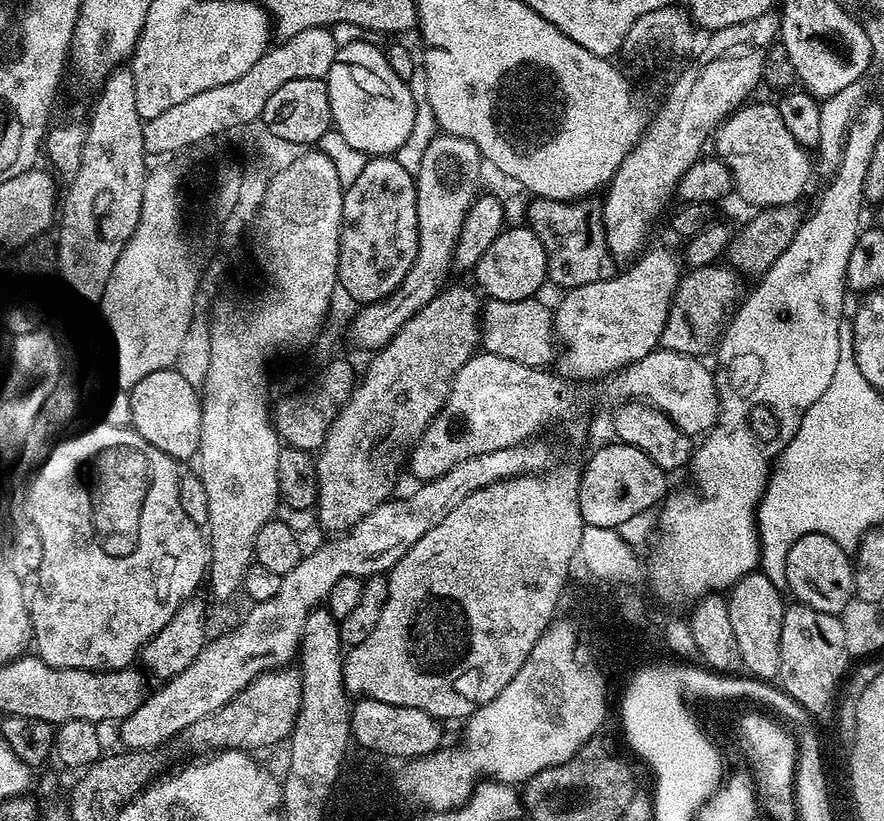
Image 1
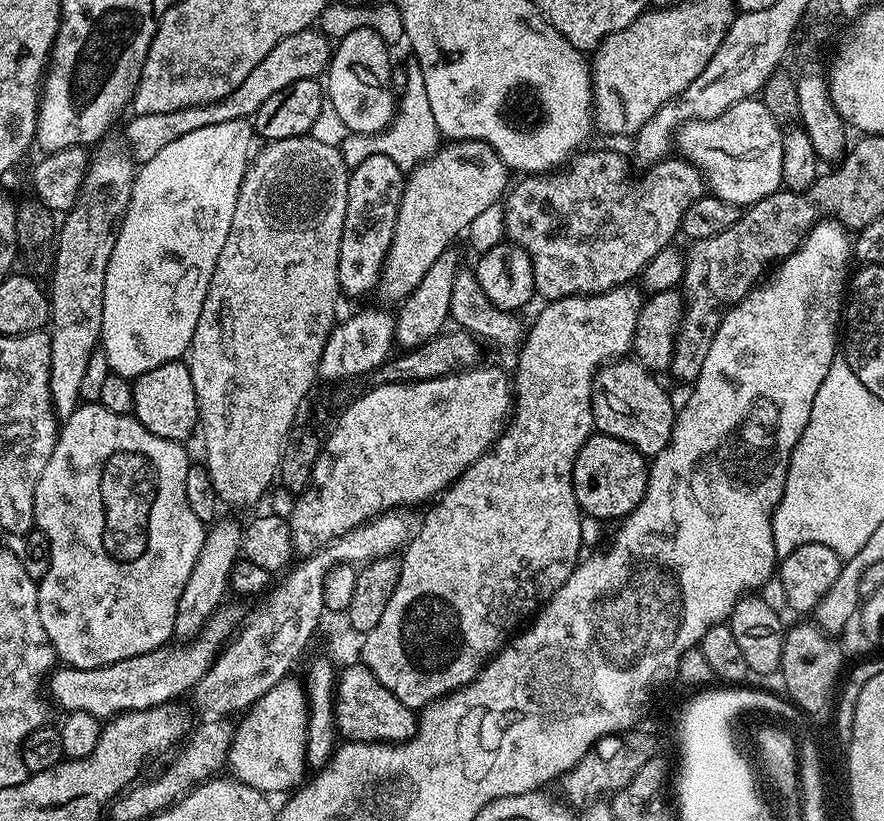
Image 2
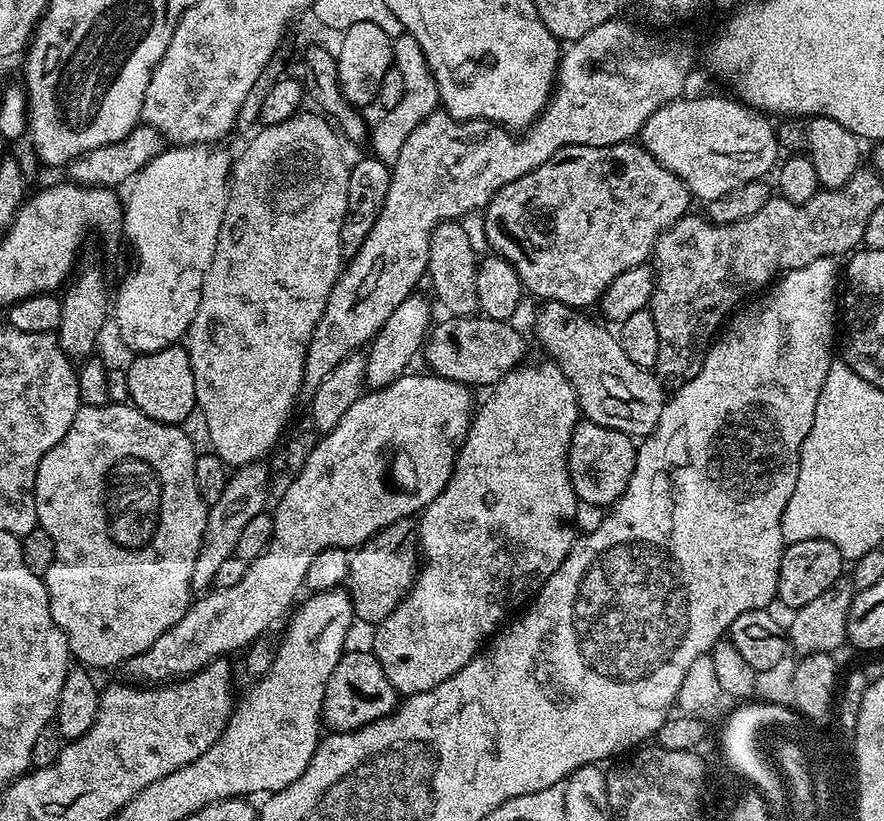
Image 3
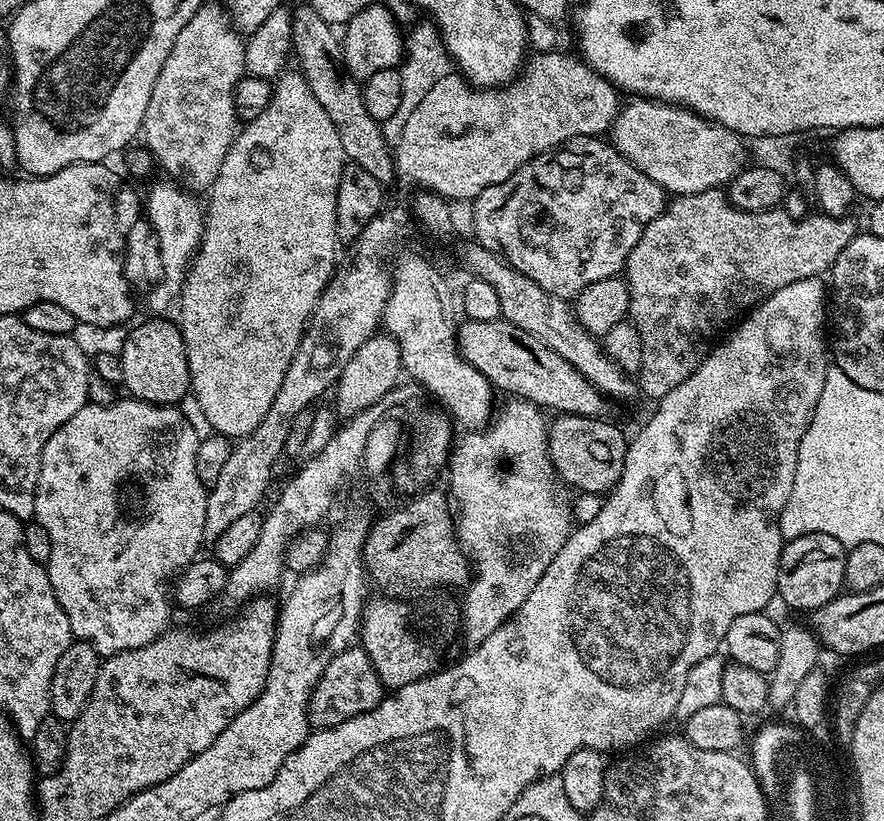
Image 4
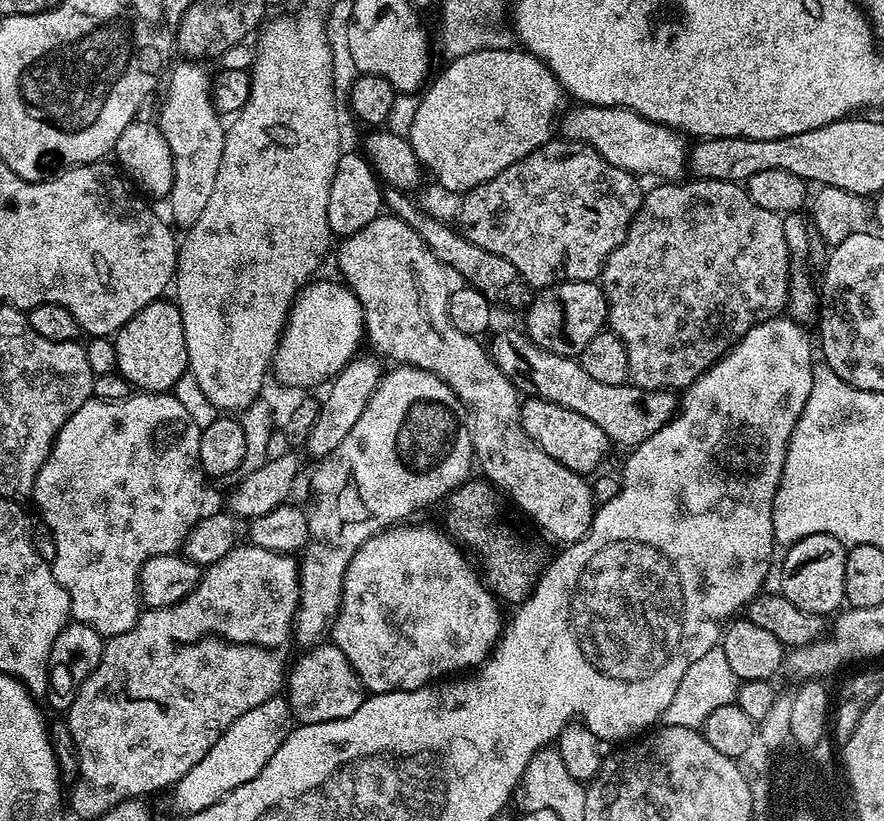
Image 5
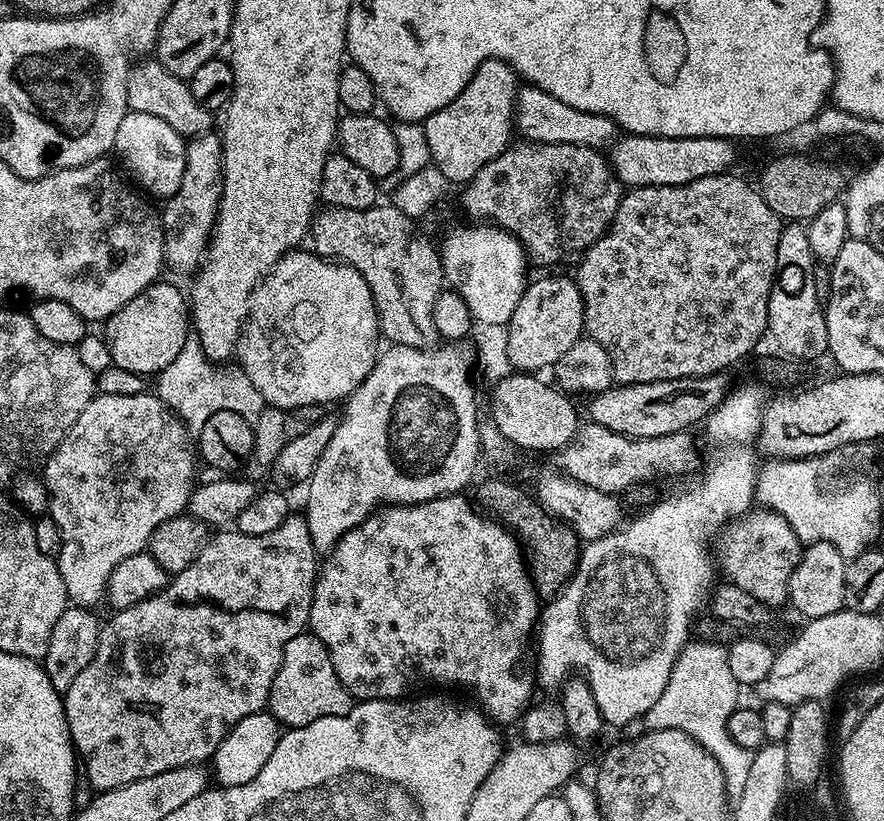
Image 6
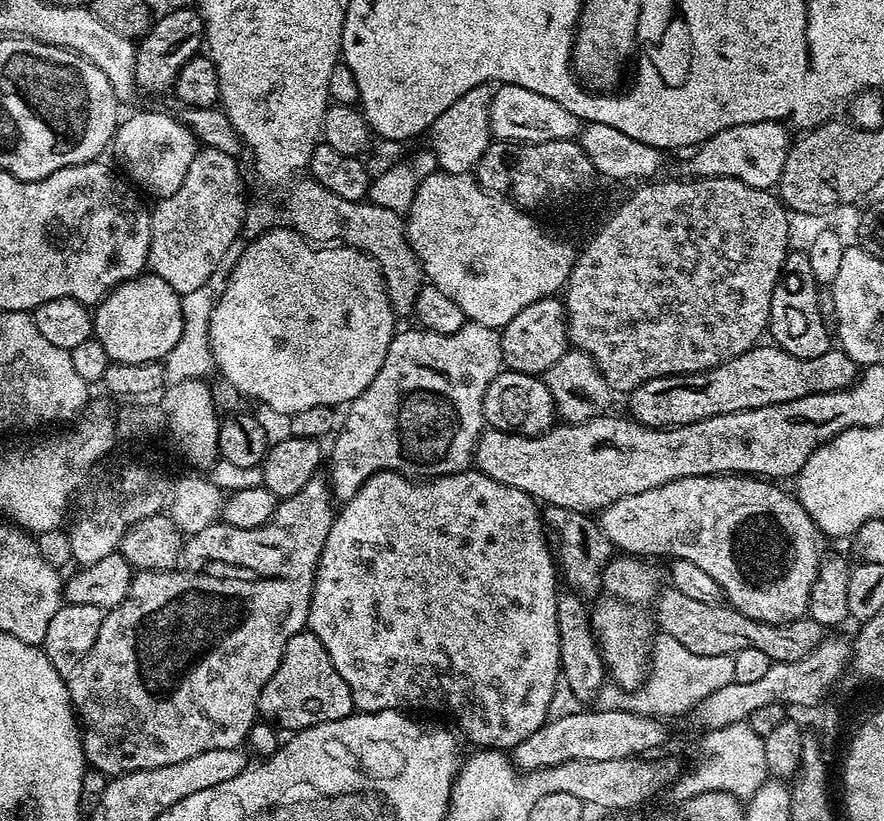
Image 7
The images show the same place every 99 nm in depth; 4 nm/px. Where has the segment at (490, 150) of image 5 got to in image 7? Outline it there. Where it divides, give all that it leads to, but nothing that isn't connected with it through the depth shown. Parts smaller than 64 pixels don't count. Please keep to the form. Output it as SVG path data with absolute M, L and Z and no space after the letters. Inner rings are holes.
M492 84L474 86L474 90L466 90L466 94L462 94L462 98L454 102L454 106L446 106L446 110L438 114L430 129L430 151L436 155L439 171L471 173L488 145L493 143L494 137L490 130L490 102L493 91Z

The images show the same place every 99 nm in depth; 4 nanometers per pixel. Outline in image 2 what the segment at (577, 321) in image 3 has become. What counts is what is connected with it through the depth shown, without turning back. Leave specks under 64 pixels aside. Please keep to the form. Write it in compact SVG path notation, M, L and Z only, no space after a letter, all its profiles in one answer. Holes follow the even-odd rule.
M632 358L605 364L596 374L598 387L592 398L595 431L634 446L646 458L666 450L676 425L677 409L672 408L667 390L656 380L659 379Z

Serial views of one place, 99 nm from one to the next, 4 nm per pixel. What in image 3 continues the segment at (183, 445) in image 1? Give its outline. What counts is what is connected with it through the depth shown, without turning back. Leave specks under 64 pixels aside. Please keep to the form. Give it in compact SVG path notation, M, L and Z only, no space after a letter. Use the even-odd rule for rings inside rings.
M174 343L157 352L133 355L132 364L126 371L130 386L129 401L142 414L163 424L183 425L184 419L197 411L194 370L190 366L187 347Z

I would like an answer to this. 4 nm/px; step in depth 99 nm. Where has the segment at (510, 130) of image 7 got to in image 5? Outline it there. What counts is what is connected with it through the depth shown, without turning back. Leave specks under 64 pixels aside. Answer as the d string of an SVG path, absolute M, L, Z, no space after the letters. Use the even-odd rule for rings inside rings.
M585 104L576 106L573 112L566 112L558 124L559 131L564 131L561 132L563 139L590 145L610 162L610 166L618 166L640 178L660 176L656 178L664 182L679 181L683 177L680 175L686 172L690 148L687 143L684 145L685 137L675 128L642 118L642 114L629 108L599 108L597 104Z

